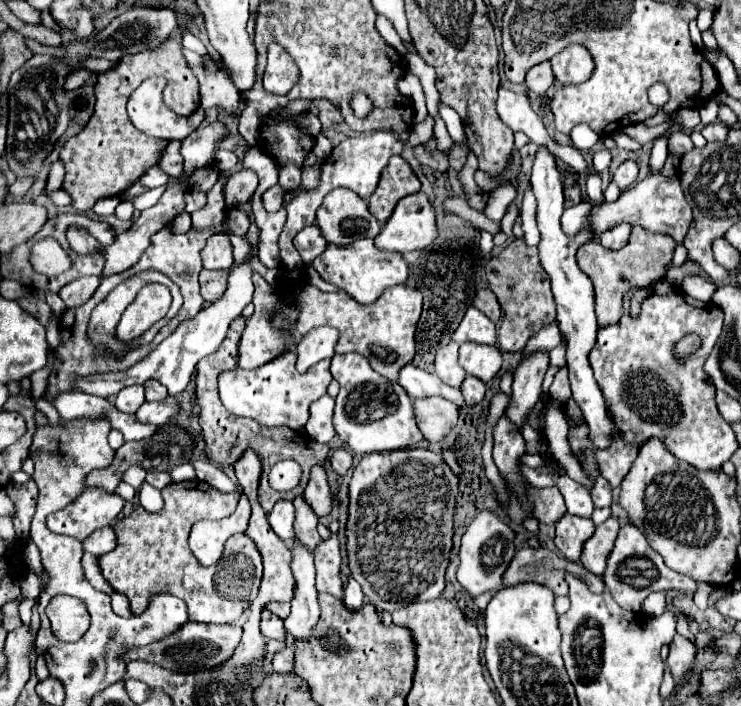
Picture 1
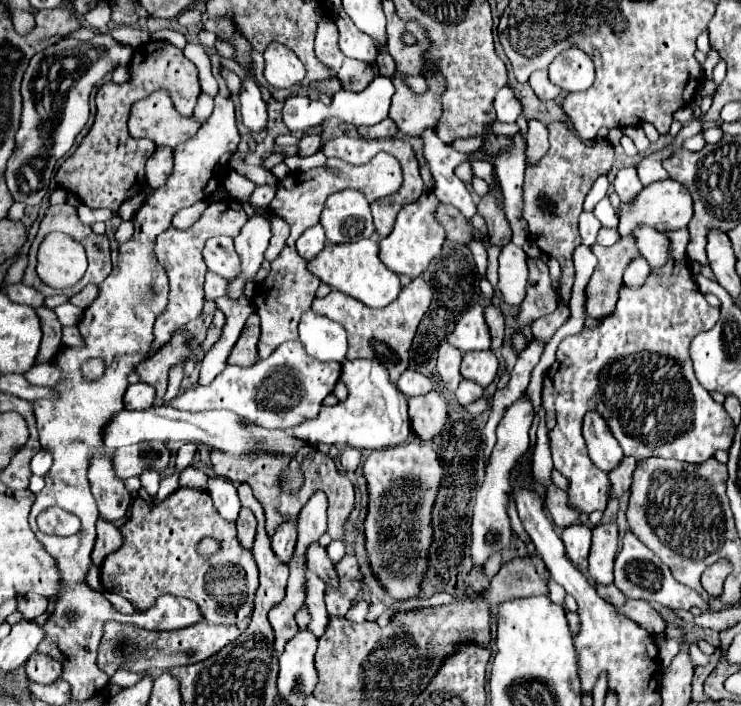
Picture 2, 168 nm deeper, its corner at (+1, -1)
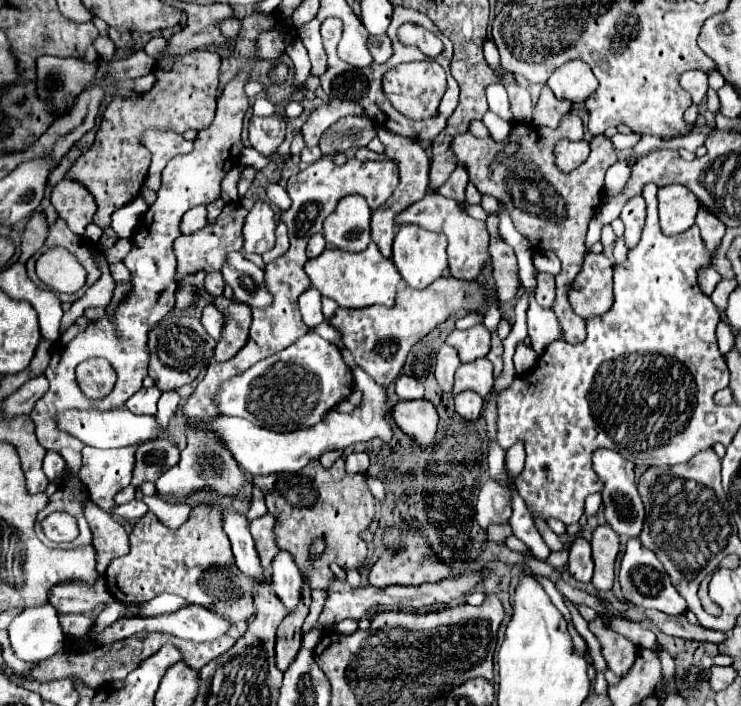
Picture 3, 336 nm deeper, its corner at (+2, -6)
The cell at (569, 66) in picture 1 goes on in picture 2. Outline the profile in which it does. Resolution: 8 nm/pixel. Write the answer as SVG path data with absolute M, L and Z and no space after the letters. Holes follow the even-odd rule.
M566 49L550 63L550 81L570 91L584 91L594 83L594 63L582 49Z

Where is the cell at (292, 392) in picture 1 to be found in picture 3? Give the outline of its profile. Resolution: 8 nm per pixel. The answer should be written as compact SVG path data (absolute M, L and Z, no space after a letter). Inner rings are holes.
M309 332L309 334L301 336L289 348L257 362L255 366L251 366L243 374L223 382L217 396L215 396L215 404L221 410L221 414L247 418L249 422L253 422L255 426L261 426L265 430L291 432L291 430L315 426L317 422L323 420L323 416L329 410L333 410L339 402L347 400L351 392L353 392L353 374L351 374L351 368L343 362L339 348L335 344L323 340L321 336Z

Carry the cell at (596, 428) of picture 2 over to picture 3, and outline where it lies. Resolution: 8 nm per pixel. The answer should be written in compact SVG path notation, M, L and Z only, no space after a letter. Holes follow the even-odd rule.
M597 450L593 454L593 470L597 472L599 480L603 482L603 510L607 524L621 536L621 538L639 538L643 520L645 520L645 506L641 502L635 474L633 474L633 462L617 454L615 450Z

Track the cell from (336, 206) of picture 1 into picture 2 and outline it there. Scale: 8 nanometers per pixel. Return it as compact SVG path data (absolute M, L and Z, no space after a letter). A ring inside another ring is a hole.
M354 189L338 191L326 199L320 225L330 243L350 243L372 237L376 227L370 215L370 203Z

